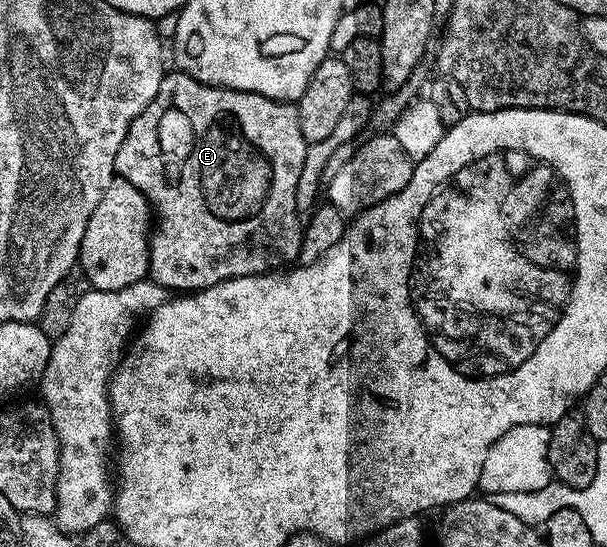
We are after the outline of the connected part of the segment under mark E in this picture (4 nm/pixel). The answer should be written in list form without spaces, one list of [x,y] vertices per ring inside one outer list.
[[[180,71],[166,72],[164,79],[159,83],[159,91],[155,91],[155,99],[151,99],[145,110],[129,124],[129,130],[115,155],[113,164],[114,174],[127,179],[127,183],[135,186],[149,200],[155,214],[155,224],[152,226],[149,239],[148,280],[163,286],[166,291],[196,291],[211,287],[215,283],[230,281],[232,277],[272,273],[296,262],[301,256],[303,221],[295,203],[295,187],[299,183],[299,171],[303,171],[306,144],[303,131],[299,131],[296,104],[276,101],[258,93],[223,89],[219,85],[205,85],[202,81],[196,81],[194,77]]]

